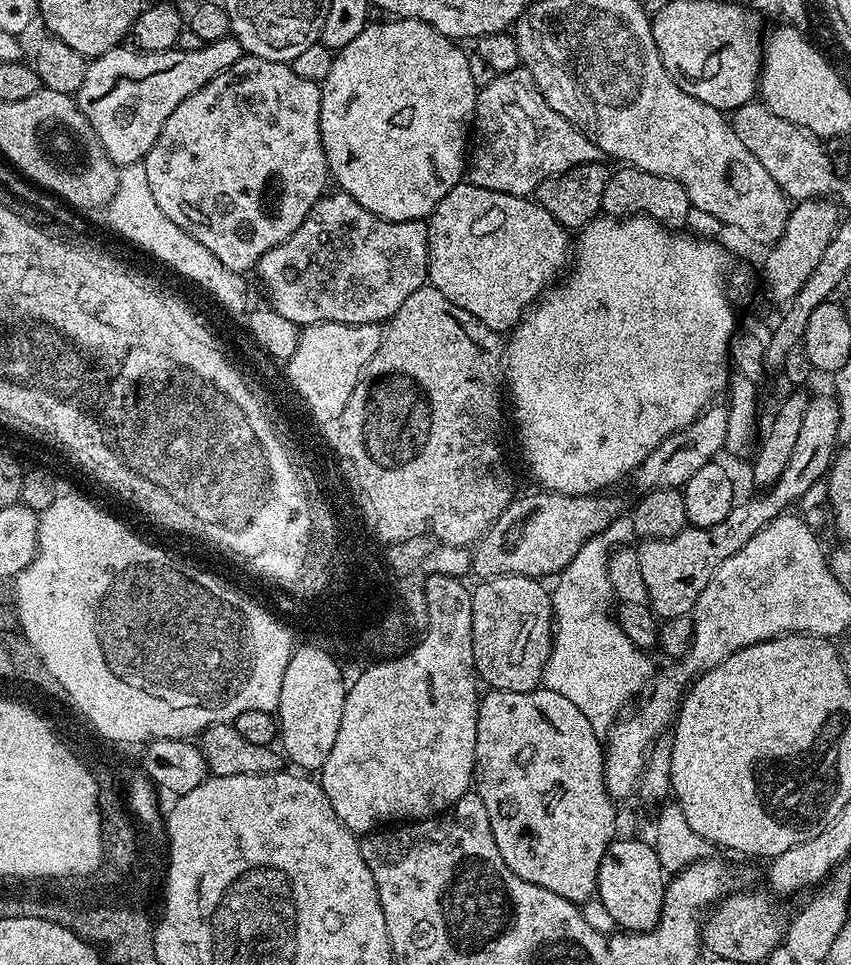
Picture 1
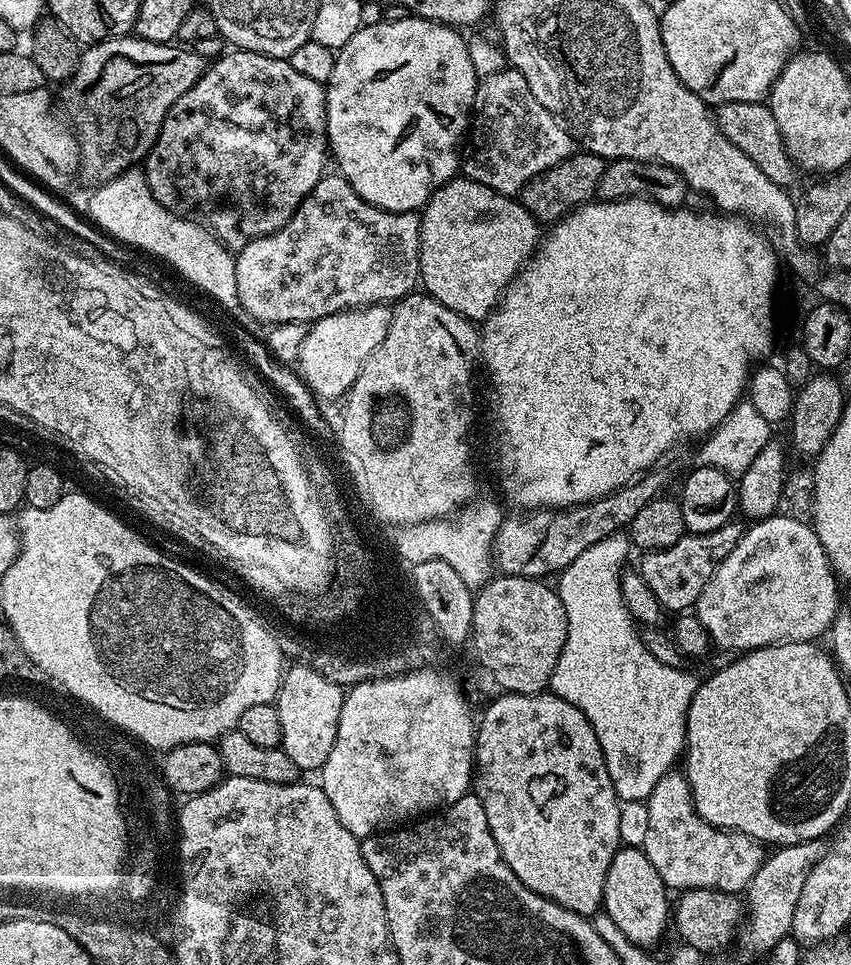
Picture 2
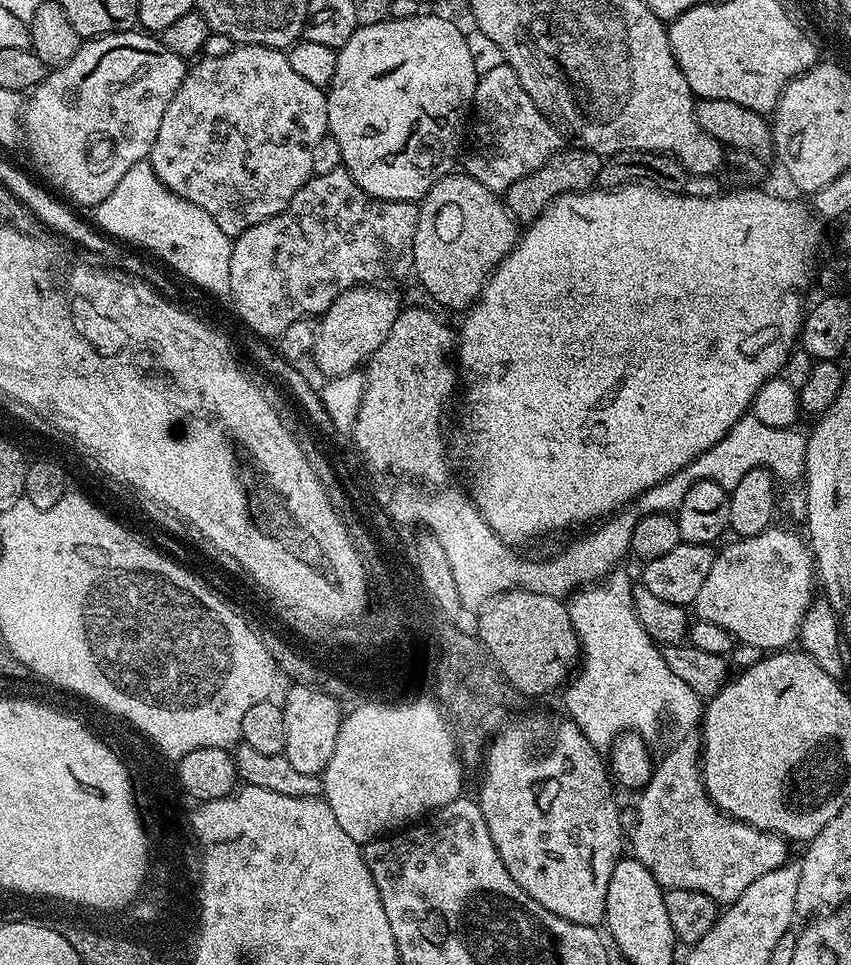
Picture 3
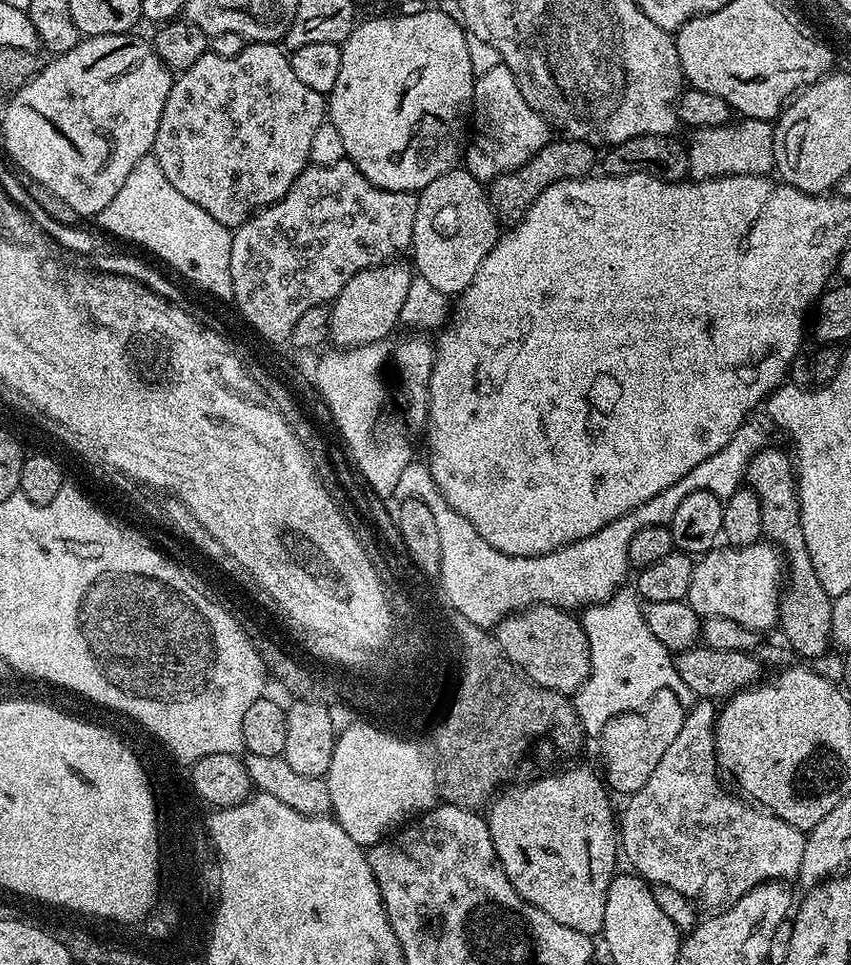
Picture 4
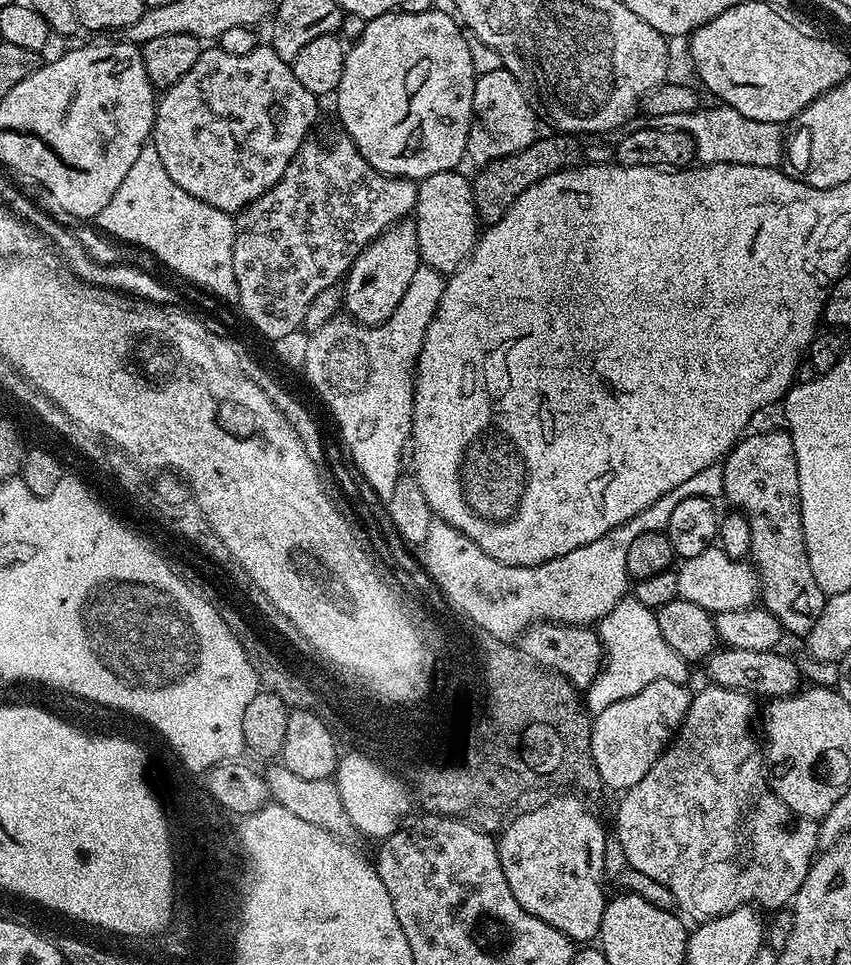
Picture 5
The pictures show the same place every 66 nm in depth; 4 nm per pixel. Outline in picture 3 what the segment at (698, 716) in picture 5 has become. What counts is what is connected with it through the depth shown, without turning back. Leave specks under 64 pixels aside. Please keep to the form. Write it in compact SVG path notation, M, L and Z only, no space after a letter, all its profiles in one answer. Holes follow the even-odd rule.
M684 734L680 741L665 754L659 757L653 767L652 776L647 784L639 789L640 801L636 804L636 825L630 828L630 852L654 878L660 887L667 890L681 888L682 890L698 890L715 900L717 905L727 906L737 900L750 886L762 878L762 874L770 874L770 870L781 868L789 859L789 841L776 832L767 832L761 828L750 826L741 820L735 820L716 807L716 804L704 789L702 775L702 740L699 735Z

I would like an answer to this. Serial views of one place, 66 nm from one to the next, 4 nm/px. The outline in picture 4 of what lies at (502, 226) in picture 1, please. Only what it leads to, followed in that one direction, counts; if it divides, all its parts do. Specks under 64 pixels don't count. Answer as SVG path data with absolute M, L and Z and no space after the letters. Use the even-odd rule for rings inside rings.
M453 166L449 172L434 178L434 182L430 182L418 193L418 215L414 217L414 234L410 249L415 275L426 279L435 290L440 290L447 298L459 297L460 293L466 290L466 286L470 286L474 274L478 274L478 266L501 235L502 228L498 223L496 211L488 200L485 185L474 179L463 167Z

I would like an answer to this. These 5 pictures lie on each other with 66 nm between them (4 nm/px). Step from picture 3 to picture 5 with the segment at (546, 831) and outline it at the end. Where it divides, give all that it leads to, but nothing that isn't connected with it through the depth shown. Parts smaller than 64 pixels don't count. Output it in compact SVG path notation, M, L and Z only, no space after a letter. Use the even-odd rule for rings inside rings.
M552 794L548 798L545 804L537 803L532 806L537 808L521 811L516 814L521 816L513 815L505 823L498 836L502 874L506 874L510 894L526 914L542 918L546 926L554 926L554 930L566 934L566 938L574 942L592 942L599 937L606 903L600 883L604 880L604 851L608 848L608 840L610 844L610 836L604 833L603 822L587 808L583 799L573 794Z

